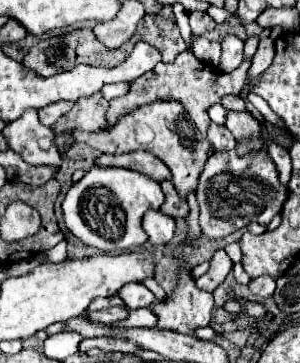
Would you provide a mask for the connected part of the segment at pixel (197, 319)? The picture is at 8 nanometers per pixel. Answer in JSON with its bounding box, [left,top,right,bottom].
[151,272,214,332]

